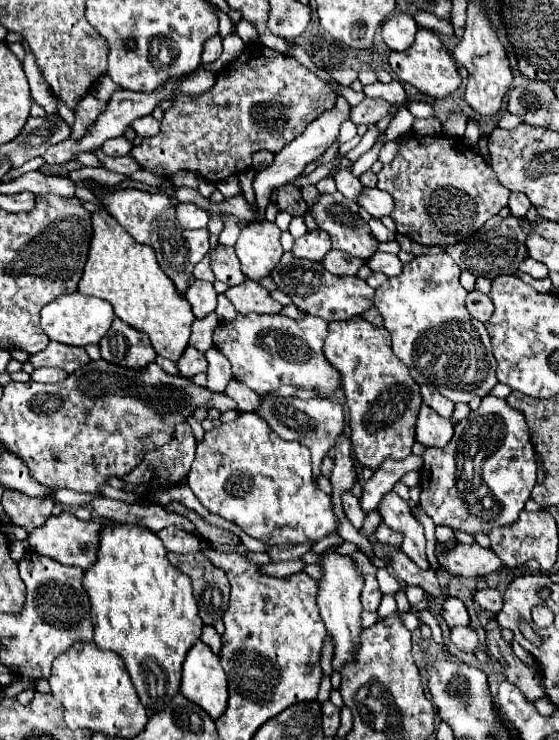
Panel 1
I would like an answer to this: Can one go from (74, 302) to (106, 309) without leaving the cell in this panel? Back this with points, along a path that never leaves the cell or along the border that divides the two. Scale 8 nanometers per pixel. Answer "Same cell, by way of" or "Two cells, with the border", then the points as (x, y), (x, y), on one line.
Same cell, by way of (87, 310)

